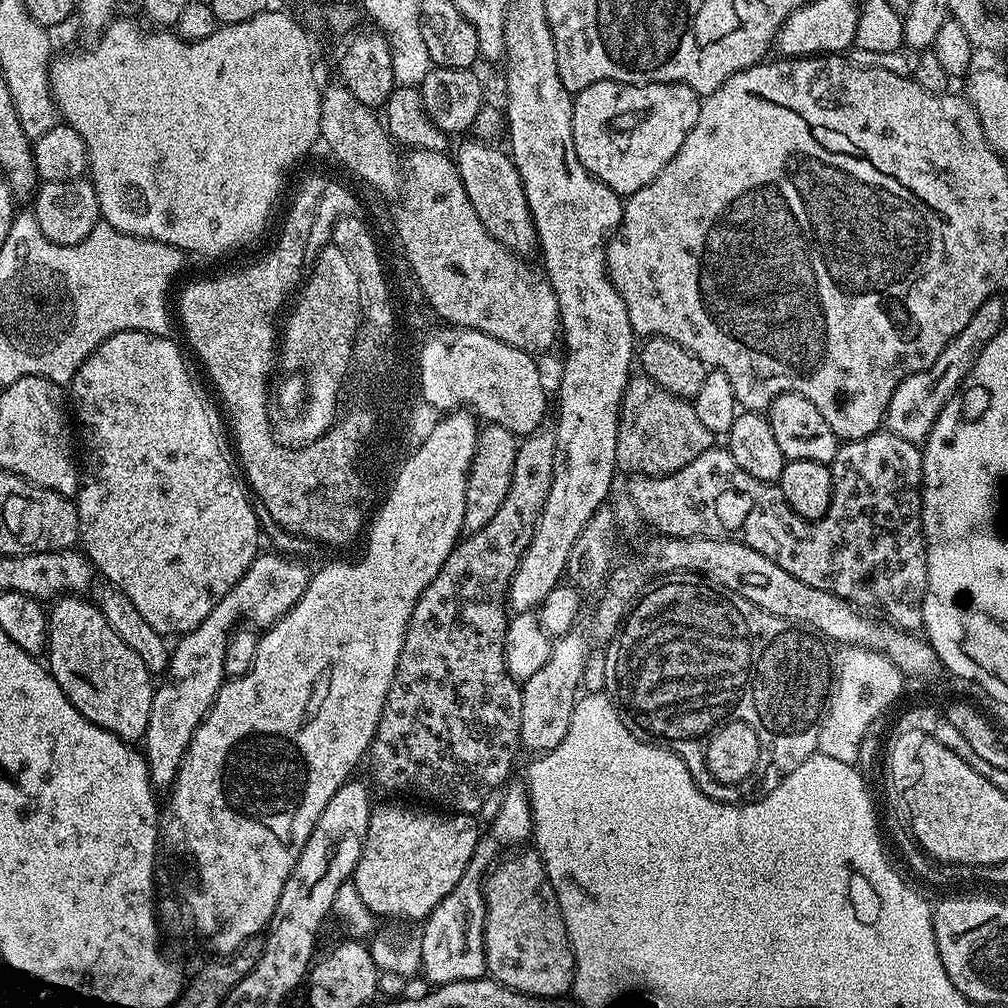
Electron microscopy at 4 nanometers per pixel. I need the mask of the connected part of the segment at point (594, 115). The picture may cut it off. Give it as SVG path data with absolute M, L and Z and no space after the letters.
M603 80L586 86L586 90L575 93L572 101L574 146L582 166L621 198L634 195L642 186L654 182L662 166L678 154L682 142L686 142L686 134L690 134L694 122L698 122L700 101L695 90L685 84L623 84L617 80Z

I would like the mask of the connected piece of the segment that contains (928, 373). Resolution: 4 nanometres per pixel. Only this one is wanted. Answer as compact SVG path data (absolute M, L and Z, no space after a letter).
M1001 295L991 296L982 302L982 306L970 318L970 322L956 337L938 354L938 362L918 374L910 374L894 390L894 398L888 403L886 417L887 431L898 434L898 438L906 438L911 444L923 445L927 440L938 414L946 406L946 402L960 389L961 382L968 377L968 371L974 366L978 354L986 344L1001 331L1006 322L1004 316L1004 304Z

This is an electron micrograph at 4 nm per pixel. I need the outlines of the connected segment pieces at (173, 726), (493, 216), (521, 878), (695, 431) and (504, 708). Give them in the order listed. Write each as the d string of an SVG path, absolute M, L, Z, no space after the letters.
M268 550L261 551L254 562L250 562L243 578L224 595L222 602L218 602L218 606L214 606L214 610L210 610L198 626L194 626L194 630L184 633L171 645L168 667L162 673L164 681L161 684L159 681L152 693L150 722L142 741L149 779L155 787L169 787L176 779L190 738L216 701L220 686L226 679L224 659L228 637L241 621L271 626L281 620L292 609L294 602L302 598L309 579L310 568L302 561Z
M471 138L472 140L464 140L456 148L456 168L454 164L454 172L460 175L458 180L459 187L464 189L466 198L470 202L470 206L474 206L474 214L478 214L478 218L482 218L482 226L486 226L489 233L500 244L507 245L516 252L523 252L530 248L535 249L538 241L536 238L536 227L532 221L530 214L530 206L526 202L526 190L522 186L522 178L518 174L518 170L514 166L511 155L503 147L495 148L494 143L484 138Z
M528 846L505 855L487 873L484 901L487 975L524 996L567 997L572 992L576 959L554 886L550 886L546 866L535 847Z
M636 375L629 379L620 403L617 465L628 474L673 476L682 466L690 466L698 454L714 447L714 434L702 426L692 400L670 394L649 376Z
M552 430L531 432L529 436L519 441L516 457L514 458L514 474L510 482L510 490L506 490L506 498L502 506L498 506L498 514L482 526L482 530L465 535L456 543L454 550L442 562L442 570L422 590L418 602L414 606L414 614L408 623L406 638L402 642L402 650L398 658L396 673L390 686L390 694L384 703L382 718L378 722L376 737L372 740L366 757L366 764L372 767L372 776L388 792L405 792L408 796L417 796L417 801L439 806L444 810L454 812L479 813L480 807L486 801L486 796L501 787L504 779L512 772L512 763L516 760L516 751L521 751L520 731L522 730L522 684L508 673L506 666L506 630L510 619L508 603L508 588L512 584L514 574L520 568L522 558L538 530L538 522L542 518L542 510L546 506L546 498L550 498L550 482L554 478L554 454L556 453L556 433Z

